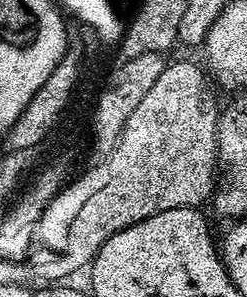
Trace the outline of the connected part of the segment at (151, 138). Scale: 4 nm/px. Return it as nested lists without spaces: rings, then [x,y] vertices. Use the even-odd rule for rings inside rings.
[[[189,60],[166,63],[155,86],[131,110],[119,142],[108,153],[105,181],[98,183],[96,193],[80,207],[67,246],[52,257],[49,272],[57,279],[54,281],[64,281],[64,276],[80,268],[88,269],[97,251],[116,232],[163,210],[201,208],[212,197],[219,176],[218,115],[219,105],[209,93],[204,74]]]

